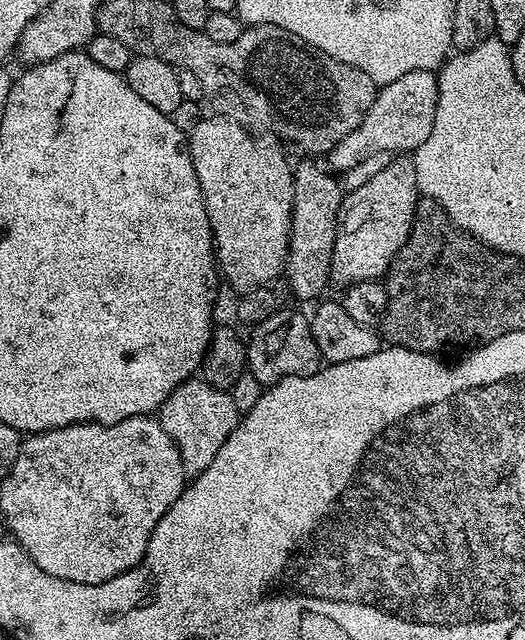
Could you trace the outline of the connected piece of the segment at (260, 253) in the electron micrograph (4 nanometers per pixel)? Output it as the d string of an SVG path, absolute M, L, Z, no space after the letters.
M214 118L201 120L189 131L193 169L197 169L197 181L201 185L201 197L205 201L211 237L215 240L218 274L227 278L228 285L236 293L254 291L256 287L276 282L285 271L287 246L291 240L293 167L290 162L287 164L282 151L284 148L278 142L256 137L248 128L232 119Z

